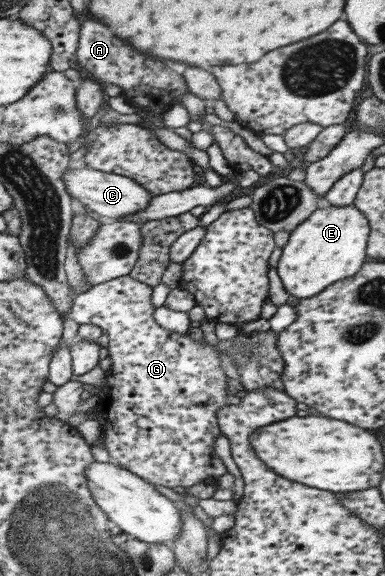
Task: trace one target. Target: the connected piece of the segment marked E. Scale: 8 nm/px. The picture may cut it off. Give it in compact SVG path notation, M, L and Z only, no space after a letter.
M354 205L314 209L304 221L289 232L282 246L277 275L290 301L306 299L320 293L331 283L352 277L369 259L365 254L369 234L368 221Z

